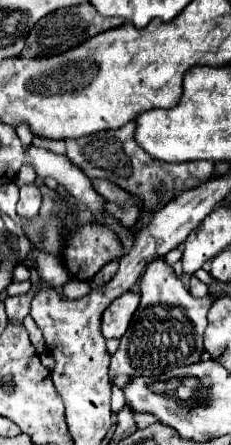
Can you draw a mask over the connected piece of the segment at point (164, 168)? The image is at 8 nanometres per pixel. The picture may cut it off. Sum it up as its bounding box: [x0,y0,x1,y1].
[67,121,213,205]

